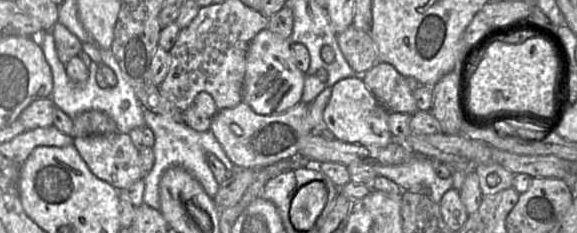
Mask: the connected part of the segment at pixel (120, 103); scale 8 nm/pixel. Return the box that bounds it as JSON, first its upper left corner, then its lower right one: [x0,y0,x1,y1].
[38,30,145,134]

